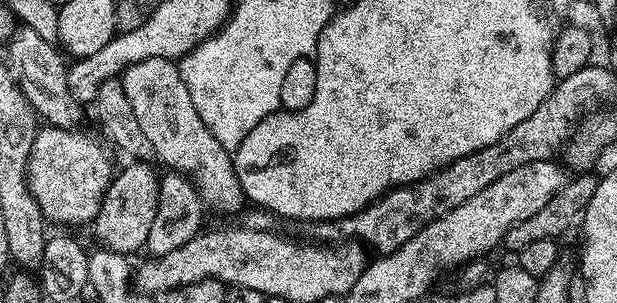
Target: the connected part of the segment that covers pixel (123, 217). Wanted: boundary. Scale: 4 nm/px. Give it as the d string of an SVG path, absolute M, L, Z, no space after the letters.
M133 161L114 174L113 180L109 183L107 193L99 205L99 213L94 217L91 230L97 234L97 239L102 248L110 251L117 251L123 256L132 256L132 251L141 251L147 241L147 233L151 233L151 224L155 221L155 209L159 205L159 171L149 167L148 162Z

